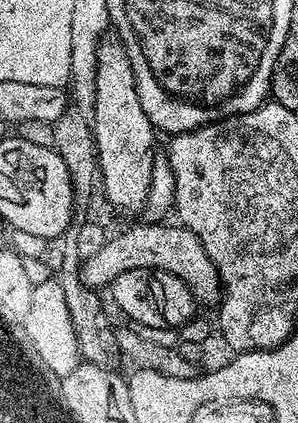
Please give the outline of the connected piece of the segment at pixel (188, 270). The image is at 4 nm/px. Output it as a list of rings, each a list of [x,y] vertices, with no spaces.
[[[148,223],[152,225],[132,225],[121,233],[112,233],[101,251],[83,260],[83,278],[89,288],[104,291],[123,273],[135,269],[163,271],[182,279],[191,291],[192,298],[201,306],[215,306],[222,296],[220,276],[212,260],[206,255],[202,243],[189,229],[179,223]]]

